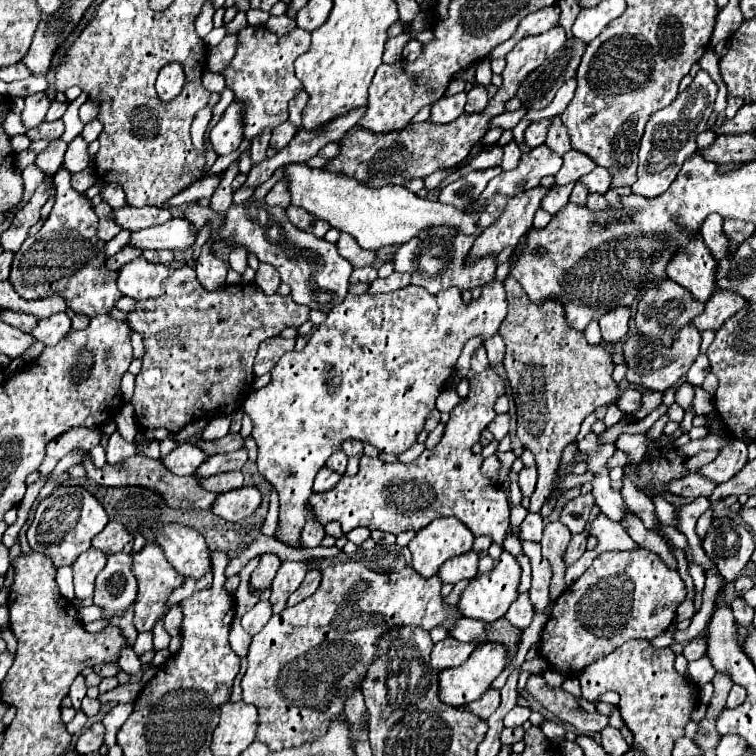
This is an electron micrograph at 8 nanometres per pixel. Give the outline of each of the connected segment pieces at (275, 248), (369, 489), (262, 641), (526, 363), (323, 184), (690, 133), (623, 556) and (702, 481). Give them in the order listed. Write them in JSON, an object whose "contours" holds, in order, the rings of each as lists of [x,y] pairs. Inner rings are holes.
{"contours":[[[[247,199],[243,205],[233,205],[227,215],[217,215],[209,207],[189,205],[183,217],[193,219],[193,223],[197,223],[197,231],[203,227],[203,223],[211,223],[213,231],[221,229],[219,239],[231,237],[231,245],[245,245],[259,257],[259,261],[273,265],[279,271],[281,281],[291,287],[293,301],[299,305],[329,313],[337,303],[345,299],[351,287],[349,279],[353,265],[339,255],[337,245],[297,229],[289,223],[285,209],[269,207],[267,203],[263,203],[263,199]]],[[[487,369],[481,375],[473,375],[473,371],[469,371],[467,379],[471,383],[471,391],[451,411],[445,433],[433,449],[425,449],[413,463],[383,463],[381,459],[363,455],[359,461],[359,473],[355,477],[343,475],[335,491],[327,491],[325,495],[311,495],[311,505],[317,519],[323,525],[329,521],[339,521],[345,533],[363,525],[399,535],[407,529],[419,531],[437,517],[453,515],[463,521],[475,537],[487,535],[493,543],[503,547],[503,541],[511,529],[511,509],[507,495],[499,485],[483,477],[479,471],[483,457],[475,455],[471,447],[479,441],[481,431],[493,421],[493,403],[499,395],[505,393],[505,385],[493,369]],[[405,483],[411,483],[413,491],[407,499],[401,499],[399,491]]],[[[337,563],[323,571],[323,581],[319,589],[297,603],[295,607],[283,609],[279,615],[273,615],[269,623],[253,637],[249,647],[249,667],[241,681],[243,701],[253,703],[259,709],[259,727],[257,741],[265,743],[269,751],[301,747],[313,743],[329,731],[329,725],[335,717],[343,713],[347,697],[361,689],[361,683],[367,677],[367,669],[373,663],[379,647],[379,639],[401,627],[421,627],[431,631],[435,627],[445,627],[447,633],[461,619],[457,605],[445,605],[441,597],[441,579],[421,577],[413,567],[403,567],[397,573],[375,573],[361,563]]],[[[507,277],[503,285],[509,301],[509,313],[499,329],[507,345],[503,365],[517,407],[517,437],[535,455],[535,467],[539,471],[529,505],[529,511],[539,513],[553,491],[563,449],[575,441],[589,413],[601,405],[619,401],[619,383],[611,377],[615,369],[611,353],[603,345],[589,345],[581,331],[573,331],[565,323],[559,303],[551,301],[537,307],[525,299],[525,291],[515,279]]],[[[305,163],[287,165],[285,175],[289,179],[293,205],[307,209],[319,219],[325,219],[327,223],[331,223],[331,227],[353,235],[363,249],[377,251],[385,245],[403,245],[431,227],[451,227],[465,235],[479,229],[477,221],[481,213],[463,213],[451,205],[419,197],[417,193],[411,193],[407,187],[401,185],[371,189],[357,183],[355,179],[341,177],[323,169],[311,169]]],[[[699,69],[693,83],[683,93],[679,93],[679,97],[671,105],[655,111],[649,117],[643,139],[641,139],[641,149],[639,149],[637,181],[631,187],[635,195],[655,197],[667,191],[667,187],[675,181],[677,173],[681,171],[685,159],[697,151],[695,139],[699,133],[707,129],[707,121],[713,113],[715,97],[717,97],[715,81],[707,75],[707,71]]],[[[647,549],[601,553],[557,599],[541,633],[539,655],[563,677],[579,677],[589,663],[607,657],[623,643],[631,639],[651,641],[667,631],[685,595],[681,575],[671,571],[655,553]]],[[[693,473],[669,483],[669,491],[683,497],[701,497],[701,495],[709,497],[715,489],[717,489],[717,483],[713,483],[713,479],[707,479],[701,473]]]]}

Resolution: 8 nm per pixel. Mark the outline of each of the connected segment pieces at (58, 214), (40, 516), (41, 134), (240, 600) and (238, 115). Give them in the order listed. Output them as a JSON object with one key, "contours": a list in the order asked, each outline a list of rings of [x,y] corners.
{"contours":[[[[61,167],[55,173],[57,183],[57,201],[53,211],[45,219],[41,231],[33,237],[27,237],[21,249],[13,257],[11,267],[11,285],[23,299],[43,299],[51,295],[61,295],[67,305],[87,317],[109,315],[115,309],[121,291],[117,289],[119,271],[109,271],[105,267],[105,241],[97,233],[97,215],[91,199],[85,193],[77,193],[71,183],[71,173]]],[[[59,485],[35,511],[35,519],[27,529],[27,541],[33,551],[47,555],[55,567],[73,565],[75,559],[91,547],[91,539],[109,523],[107,511],[81,485]]],[[[59,119],[59,121],[53,121],[53,123],[43,121],[39,127],[29,129],[25,135],[27,135],[31,141],[37,141],[37,139],[55,141],[55,139],[59,139],[59,137],[63,135],[63,131],[65,131],[65,125],[63,125],[63,121]]],[[[261,555],[255,557],[254,559],[250,560],[247,565],[242,569],[242,571],[239,573],[240,576],[240,584],[238,589],[236,590],[236,592],[234,593],[234,597],[235,597],[235,617],[237,617],[237,619],[239,619],[239,625],[240,625],[240,619],[241,617],[247,612],[249,611],[258,601],[259,598],[258,597],[253,597],[250,596],[250,592],[249,592],[249,580],[251,577],[251,573],[257,568],[258,563],[260,561]]],[[[233,101],[227,111],[221,115],[217,125],[209,131],[209,139],[217,151],[217,155],[227,155],[239,149],[243,137],[243,101]]]]}

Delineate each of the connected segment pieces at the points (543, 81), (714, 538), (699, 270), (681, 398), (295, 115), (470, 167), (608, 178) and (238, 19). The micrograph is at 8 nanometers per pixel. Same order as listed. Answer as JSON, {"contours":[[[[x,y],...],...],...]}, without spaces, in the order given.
{"contours":[[[[569,37],[565,49],[557,51],[557,55],[549,57],[541,67],[537,67],[523,79],[515,97],[527,109],[547,107],[553,101],[559,87],[575,75],[583,51],[585,43],[581,43],[581,39],[573,41],[573,37]]],[[[717,517],[703,539],[703,549],[715,561],[719,573],[731,581],[747,565],[755,543],[745,525],[731,517]]],[[[693,239],[685,251],[677,251],[671,265],[667,265],[667,277],[685,287],[695,301],[707,303],[715,293],[715,259],[705,247],[703,239]]],[[[683,383],[683,385],[677,389],[677,393],[675,393],[675,403],[677,403],[679,407],[683,407],[685,411],[687,411],[687,409],[693,409],[693,387],[687,385],[687,383]]],[[[301,91],[301,95],[297,95],[295,99],[291,99],[291,103],[289,103],[289,121],[291,121],[295,127],[299,127],[299,129],[301,129],[301,113],[303,113],[307,101],[309,101],[309,99],[307,99],[307,93]]],[[[498,144],[490,145],[485,148],[477,157],[475,157],[467,166],[455,171],[444,179],[437,187],[440,190],[446,187],[449,183],[456,181],[459,177],[463,177],[471,171],[486,169],[494,166],[499,166],[502,161],[503,148]]],[[[595,167],[591,171],[591,175],[585,175],[581,181],[587,185],[587,189],[591,193],[595,193],[595,191],[605,193],[605,191],[609,191],[609,187],[613,183],[613,175],[605,167]]],[[[239,11],[232,21],[224,25],[227,34],[238,34],[240,30],[248,26],[246,13]]]]}

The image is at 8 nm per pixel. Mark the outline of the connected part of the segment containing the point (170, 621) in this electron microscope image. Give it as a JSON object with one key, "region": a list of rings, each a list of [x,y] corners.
{"region":[[[179,603],[177,605],[173,605],[173,609],[165,615],[165,619],[163,619],[163,625],[165,625],[165,631],[171,635],[171,637],[175,637],[175,635],[179,635],[181,633],[181,623],[183,623],[183,613],[181,613],[183,609],[179,607]]]}

